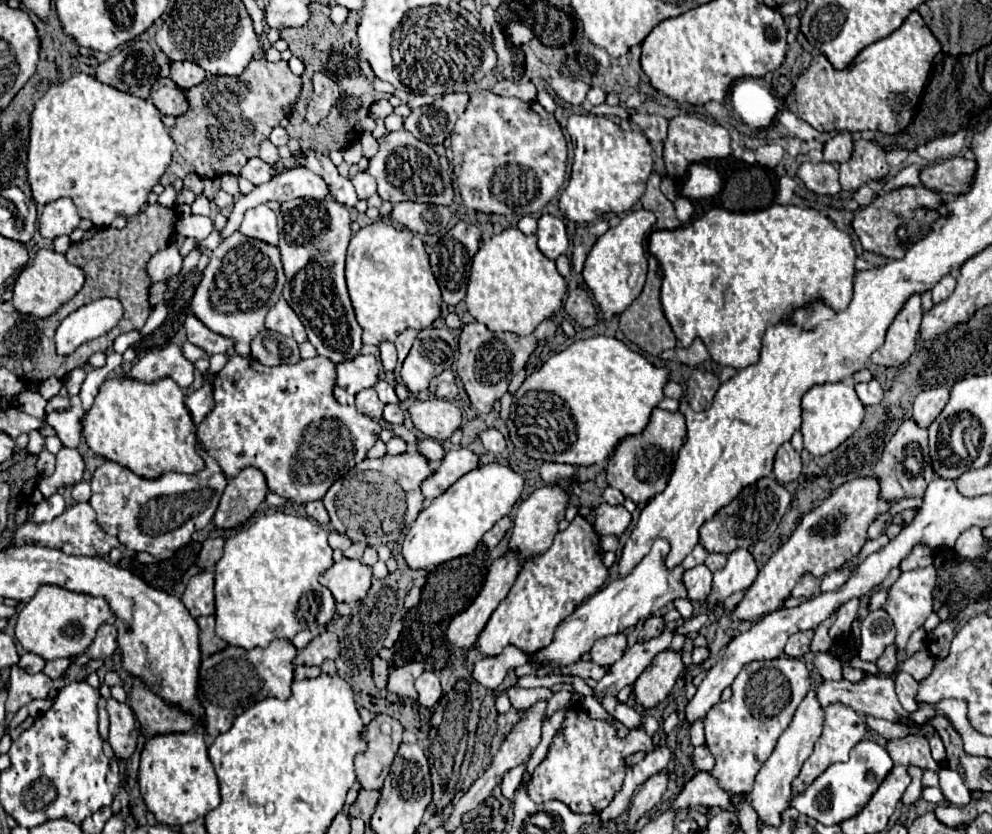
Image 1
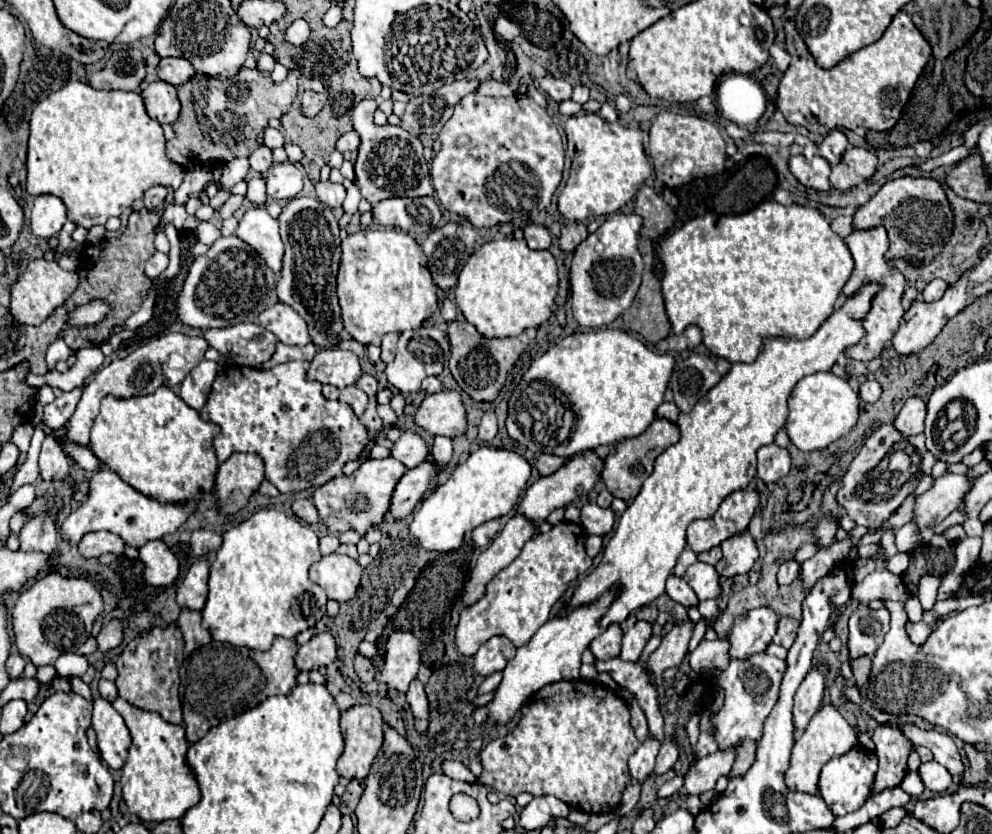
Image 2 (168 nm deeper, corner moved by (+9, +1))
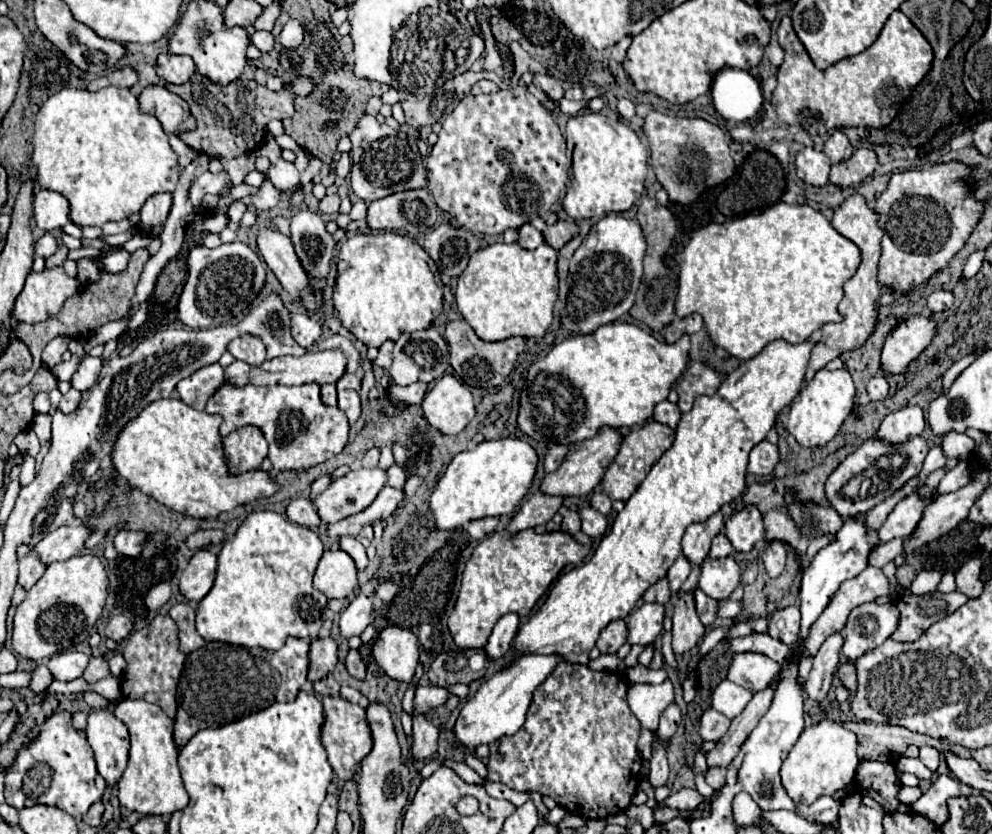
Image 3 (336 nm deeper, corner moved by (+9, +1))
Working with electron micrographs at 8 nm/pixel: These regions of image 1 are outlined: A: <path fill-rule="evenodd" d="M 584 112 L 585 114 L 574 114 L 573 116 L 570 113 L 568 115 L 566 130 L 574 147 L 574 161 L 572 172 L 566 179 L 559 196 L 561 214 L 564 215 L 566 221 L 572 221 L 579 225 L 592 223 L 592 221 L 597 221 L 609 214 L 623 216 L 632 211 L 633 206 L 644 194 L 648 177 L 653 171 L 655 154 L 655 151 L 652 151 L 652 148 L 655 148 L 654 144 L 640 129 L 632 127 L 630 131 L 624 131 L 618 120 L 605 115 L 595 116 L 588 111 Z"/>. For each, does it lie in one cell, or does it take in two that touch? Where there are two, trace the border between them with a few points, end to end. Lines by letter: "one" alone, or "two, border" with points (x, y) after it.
A: one

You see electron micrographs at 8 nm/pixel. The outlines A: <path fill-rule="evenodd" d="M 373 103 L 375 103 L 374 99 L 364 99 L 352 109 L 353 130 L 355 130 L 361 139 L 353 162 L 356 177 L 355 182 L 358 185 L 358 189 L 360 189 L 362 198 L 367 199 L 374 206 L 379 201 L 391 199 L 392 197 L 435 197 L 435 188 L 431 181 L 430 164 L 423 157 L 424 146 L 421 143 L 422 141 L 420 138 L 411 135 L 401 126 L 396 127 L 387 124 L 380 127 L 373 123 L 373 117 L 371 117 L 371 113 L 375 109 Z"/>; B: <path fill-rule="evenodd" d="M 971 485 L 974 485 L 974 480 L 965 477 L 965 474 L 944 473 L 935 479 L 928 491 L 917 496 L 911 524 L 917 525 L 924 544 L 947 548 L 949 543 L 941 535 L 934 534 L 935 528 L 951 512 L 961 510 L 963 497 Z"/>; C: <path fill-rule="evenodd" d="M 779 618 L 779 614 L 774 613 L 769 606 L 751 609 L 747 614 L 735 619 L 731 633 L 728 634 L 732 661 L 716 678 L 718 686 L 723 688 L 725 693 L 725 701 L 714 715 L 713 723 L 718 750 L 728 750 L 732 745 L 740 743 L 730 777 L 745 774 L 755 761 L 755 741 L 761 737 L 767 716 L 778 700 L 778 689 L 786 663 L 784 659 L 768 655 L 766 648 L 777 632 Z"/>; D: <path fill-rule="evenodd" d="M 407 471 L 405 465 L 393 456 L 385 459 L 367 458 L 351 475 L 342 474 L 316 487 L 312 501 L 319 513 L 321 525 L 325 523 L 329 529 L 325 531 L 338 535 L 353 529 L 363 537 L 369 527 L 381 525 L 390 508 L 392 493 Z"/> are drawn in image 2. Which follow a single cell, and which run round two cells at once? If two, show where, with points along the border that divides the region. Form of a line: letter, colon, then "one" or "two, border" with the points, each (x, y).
A: one
B: one
C: two, border (765, 652), (754, 652), (745, 658), (732, 659)
D: one

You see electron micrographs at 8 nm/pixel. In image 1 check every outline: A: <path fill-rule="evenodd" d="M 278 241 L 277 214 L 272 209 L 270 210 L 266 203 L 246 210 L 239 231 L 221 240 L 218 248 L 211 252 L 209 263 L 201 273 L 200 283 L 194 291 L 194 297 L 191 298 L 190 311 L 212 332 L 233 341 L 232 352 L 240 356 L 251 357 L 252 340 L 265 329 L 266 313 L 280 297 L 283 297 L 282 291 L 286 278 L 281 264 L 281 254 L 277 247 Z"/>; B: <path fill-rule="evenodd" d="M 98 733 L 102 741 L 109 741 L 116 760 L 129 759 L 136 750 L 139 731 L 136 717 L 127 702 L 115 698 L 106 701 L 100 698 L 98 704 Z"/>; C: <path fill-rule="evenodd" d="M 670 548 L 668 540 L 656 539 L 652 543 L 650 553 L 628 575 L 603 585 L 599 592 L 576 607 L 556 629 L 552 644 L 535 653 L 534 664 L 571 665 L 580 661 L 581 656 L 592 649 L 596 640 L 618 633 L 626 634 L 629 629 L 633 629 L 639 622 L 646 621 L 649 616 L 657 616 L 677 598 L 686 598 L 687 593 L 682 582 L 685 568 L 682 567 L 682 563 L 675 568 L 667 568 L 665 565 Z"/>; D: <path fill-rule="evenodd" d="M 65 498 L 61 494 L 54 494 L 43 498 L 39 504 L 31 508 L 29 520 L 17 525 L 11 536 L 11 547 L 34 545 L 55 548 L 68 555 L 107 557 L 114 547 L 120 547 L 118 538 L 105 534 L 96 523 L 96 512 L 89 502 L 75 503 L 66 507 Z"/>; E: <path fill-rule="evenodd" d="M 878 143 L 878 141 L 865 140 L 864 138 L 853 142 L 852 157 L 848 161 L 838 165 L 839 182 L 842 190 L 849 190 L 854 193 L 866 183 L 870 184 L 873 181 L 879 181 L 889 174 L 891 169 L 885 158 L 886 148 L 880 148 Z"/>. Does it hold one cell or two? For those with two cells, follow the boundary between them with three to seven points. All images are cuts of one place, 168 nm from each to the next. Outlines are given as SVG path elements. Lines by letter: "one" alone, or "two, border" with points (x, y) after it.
A: two, border (238, 231), (257, 239), (276, 245)
B: two, border (107, 701), (105, 703), (105, 710), (108, 715), (107, 740)
C: one
D: two, border (66, 508), (51, 520), (37, 522), (29, 518)
E: one

